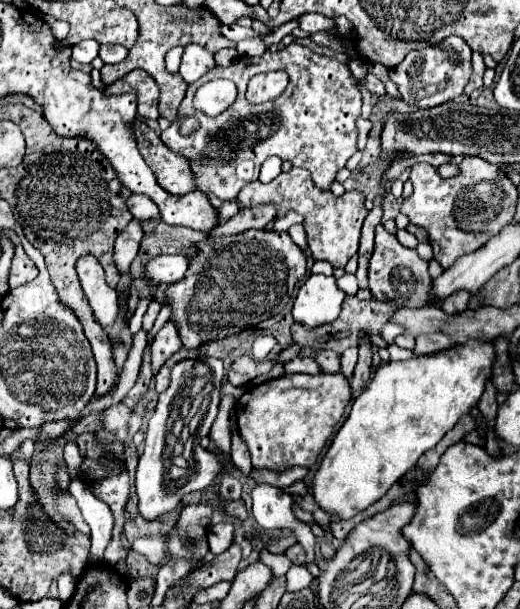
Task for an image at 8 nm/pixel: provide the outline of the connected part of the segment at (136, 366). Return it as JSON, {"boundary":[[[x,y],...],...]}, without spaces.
{"boundary":[[[140,330],[134,335],[133,345],[117,384],[107,395],[100,397],[100,399],[92,399],[88,409],[84,409],[82,417],[88,415],[88,411],[102,411],[102,409],[108,409],[108,407],[121,402],[134,386],[142,363],[143,351],[147,345],[147,333],[148,331]]]}

